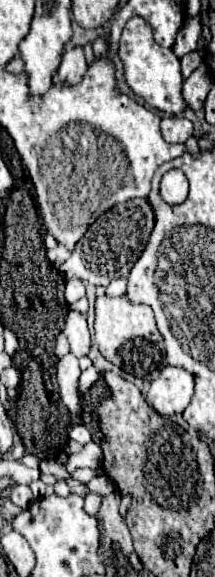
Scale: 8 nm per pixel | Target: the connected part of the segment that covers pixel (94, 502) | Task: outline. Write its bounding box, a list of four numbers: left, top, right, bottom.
[84,494,102,516]

